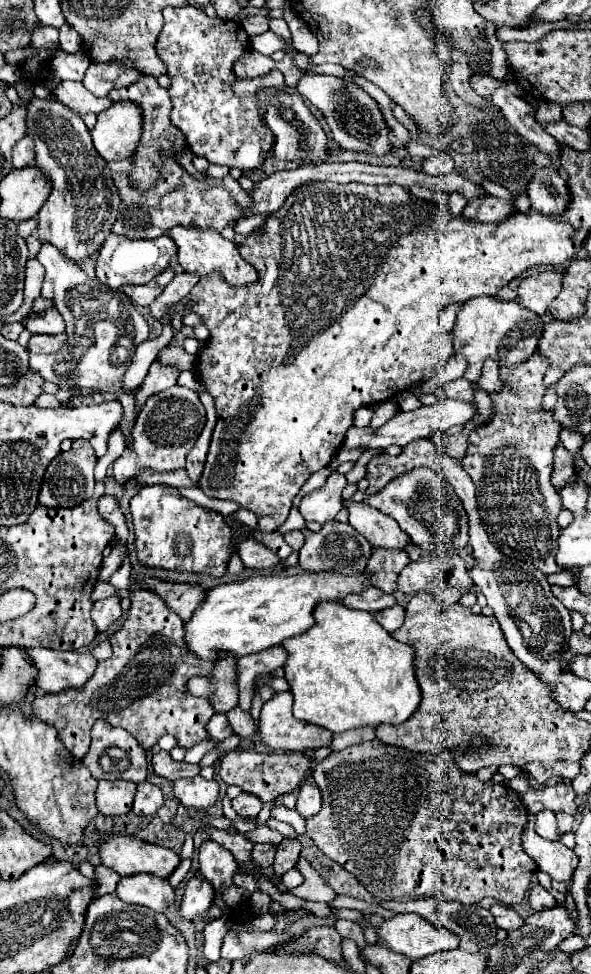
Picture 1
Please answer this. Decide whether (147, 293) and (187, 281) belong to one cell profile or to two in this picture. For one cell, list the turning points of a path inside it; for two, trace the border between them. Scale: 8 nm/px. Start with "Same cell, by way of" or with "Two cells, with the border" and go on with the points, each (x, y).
Two cells, with the border (147, 309), (155, 300), (162, 296), (163, 290), (165, 290), (167, 284), (176, 275)

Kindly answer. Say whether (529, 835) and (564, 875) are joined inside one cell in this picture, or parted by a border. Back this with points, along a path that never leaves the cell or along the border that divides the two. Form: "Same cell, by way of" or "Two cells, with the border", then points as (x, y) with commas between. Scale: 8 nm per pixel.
Same cell, by way of (565, 870)

